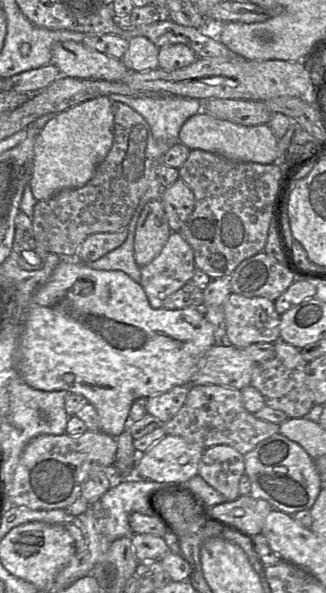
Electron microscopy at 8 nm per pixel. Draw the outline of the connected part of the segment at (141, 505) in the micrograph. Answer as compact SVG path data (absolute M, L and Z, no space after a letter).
M138 477L114 480L110 489L100 498L104 510L104 552L114 540L121 537L132 537L134 533L129 524L129 517L132 513L154 514L157 517L156 501L170 493L188 495L189 487L182 483L160 484Z

